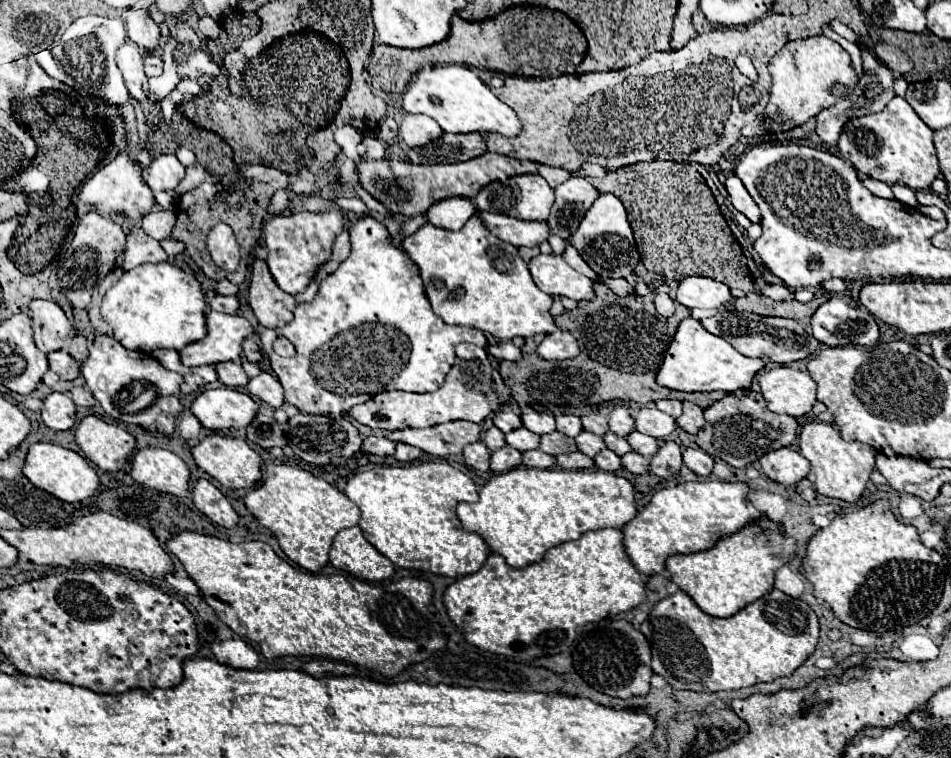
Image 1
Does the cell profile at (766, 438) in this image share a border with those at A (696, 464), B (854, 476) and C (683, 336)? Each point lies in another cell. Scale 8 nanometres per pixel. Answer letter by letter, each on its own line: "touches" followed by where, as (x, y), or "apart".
A: touches (704, 450)
B: touches (797, 435)
C: touches (737, 389)

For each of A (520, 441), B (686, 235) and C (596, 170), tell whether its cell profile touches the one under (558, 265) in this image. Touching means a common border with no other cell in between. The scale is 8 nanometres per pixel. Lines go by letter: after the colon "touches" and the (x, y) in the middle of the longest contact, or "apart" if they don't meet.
A: apart
B: apart
C: apart

